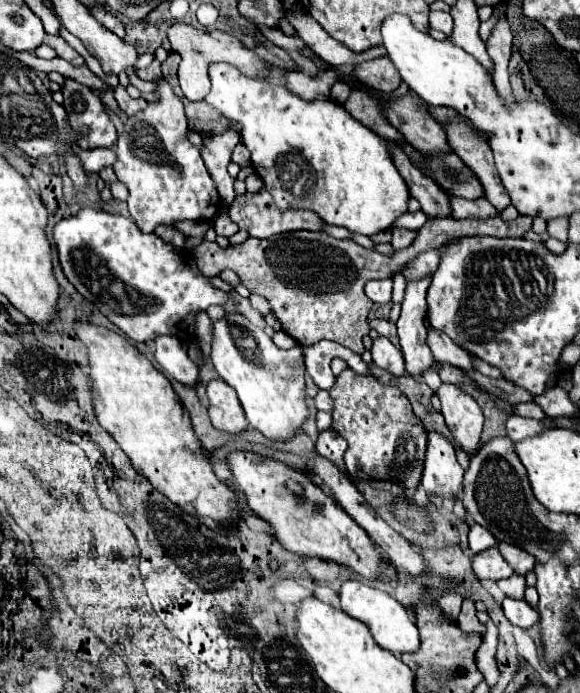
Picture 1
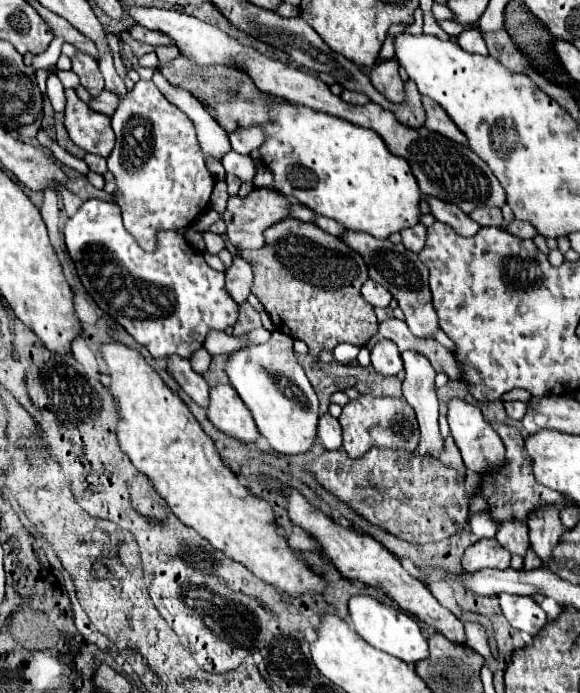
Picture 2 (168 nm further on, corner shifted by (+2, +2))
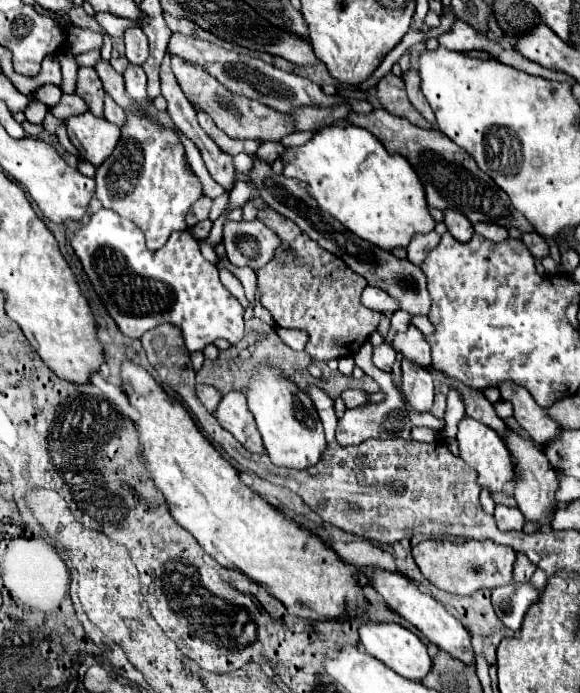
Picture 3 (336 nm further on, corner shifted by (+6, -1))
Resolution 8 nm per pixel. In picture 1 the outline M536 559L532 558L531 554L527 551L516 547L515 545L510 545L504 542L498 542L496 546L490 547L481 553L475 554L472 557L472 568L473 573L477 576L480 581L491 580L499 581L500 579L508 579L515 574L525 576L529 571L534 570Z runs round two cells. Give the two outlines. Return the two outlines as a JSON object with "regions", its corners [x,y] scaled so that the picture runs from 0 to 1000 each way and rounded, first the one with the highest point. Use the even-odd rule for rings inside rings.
{"regions":[[[[859,782],[857,788],[860,797],[867,801],[871,810],[881,815],[888,828],[905,831],[912,824],[921,823],[924,807],[917,805],[909,795],[869,782]]],[[[857,786],[819,799],[814,804],[814,820],[828,838],[845,835],[857,840],[862,835],[876,835],[886,825],[860,797]]]]}

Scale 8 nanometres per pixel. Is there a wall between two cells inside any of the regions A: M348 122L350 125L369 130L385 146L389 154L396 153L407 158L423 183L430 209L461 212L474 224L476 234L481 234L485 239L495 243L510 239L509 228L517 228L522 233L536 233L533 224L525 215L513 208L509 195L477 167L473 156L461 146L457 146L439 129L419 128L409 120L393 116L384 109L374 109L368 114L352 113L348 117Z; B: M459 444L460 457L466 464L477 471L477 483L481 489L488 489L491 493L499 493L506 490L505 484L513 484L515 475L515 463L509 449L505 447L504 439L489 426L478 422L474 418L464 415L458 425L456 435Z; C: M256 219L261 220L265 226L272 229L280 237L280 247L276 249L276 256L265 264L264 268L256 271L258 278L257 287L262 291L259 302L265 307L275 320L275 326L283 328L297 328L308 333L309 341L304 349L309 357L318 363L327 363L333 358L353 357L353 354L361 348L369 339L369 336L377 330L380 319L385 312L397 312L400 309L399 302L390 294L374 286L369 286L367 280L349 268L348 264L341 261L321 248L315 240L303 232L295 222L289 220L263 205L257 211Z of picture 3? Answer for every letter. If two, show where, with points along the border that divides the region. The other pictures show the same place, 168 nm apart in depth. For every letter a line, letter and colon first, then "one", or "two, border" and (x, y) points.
A: two, border (473, 223), (477, 221), (497, 223), (507, 229)
B: one
C: two, border (367, 284), (360, 294), (360, 301), (365, 306), (382, 313)

